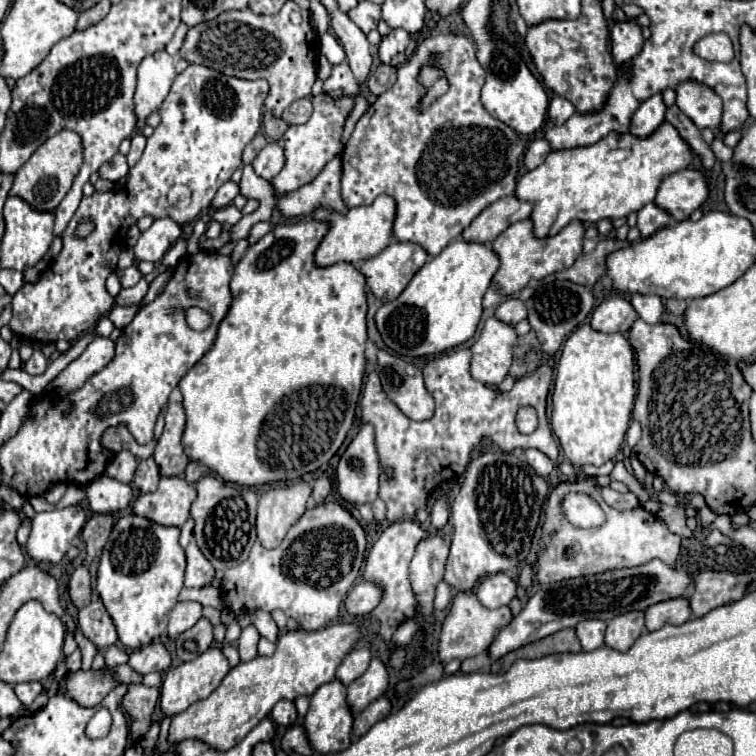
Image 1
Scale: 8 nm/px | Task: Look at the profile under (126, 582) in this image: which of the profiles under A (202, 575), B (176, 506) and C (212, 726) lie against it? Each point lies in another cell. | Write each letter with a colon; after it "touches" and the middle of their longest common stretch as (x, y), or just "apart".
A: touches (184, 556)
B: touches (152, 520)
C: apart

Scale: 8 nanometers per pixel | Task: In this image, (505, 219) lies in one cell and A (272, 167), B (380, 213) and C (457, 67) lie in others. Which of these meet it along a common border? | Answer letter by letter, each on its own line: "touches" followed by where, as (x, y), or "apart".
A: apart
B: apart
C: touches (483, 210)

